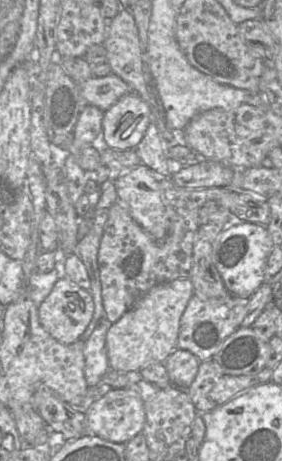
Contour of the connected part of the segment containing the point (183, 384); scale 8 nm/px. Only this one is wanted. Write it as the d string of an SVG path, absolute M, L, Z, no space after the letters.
M176 349L163 362L172 385L187 389L194 381L200 360L190 351Z

